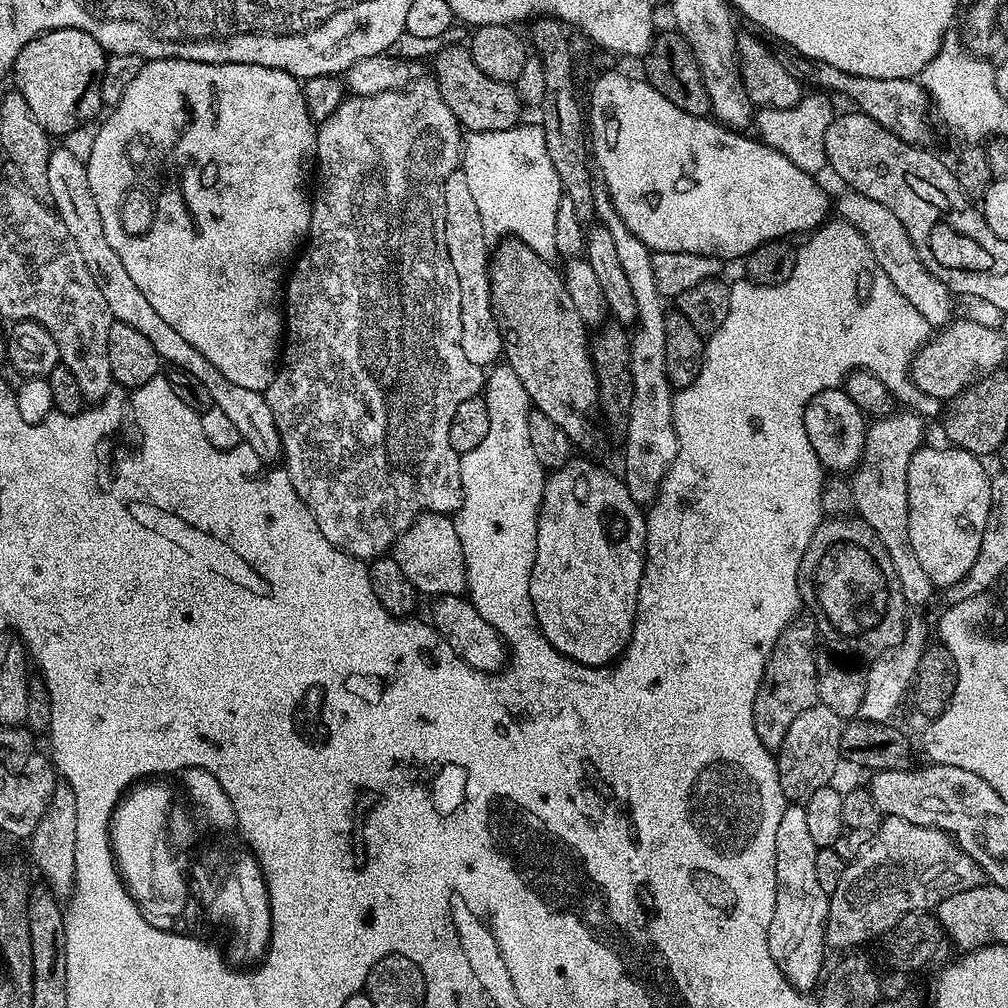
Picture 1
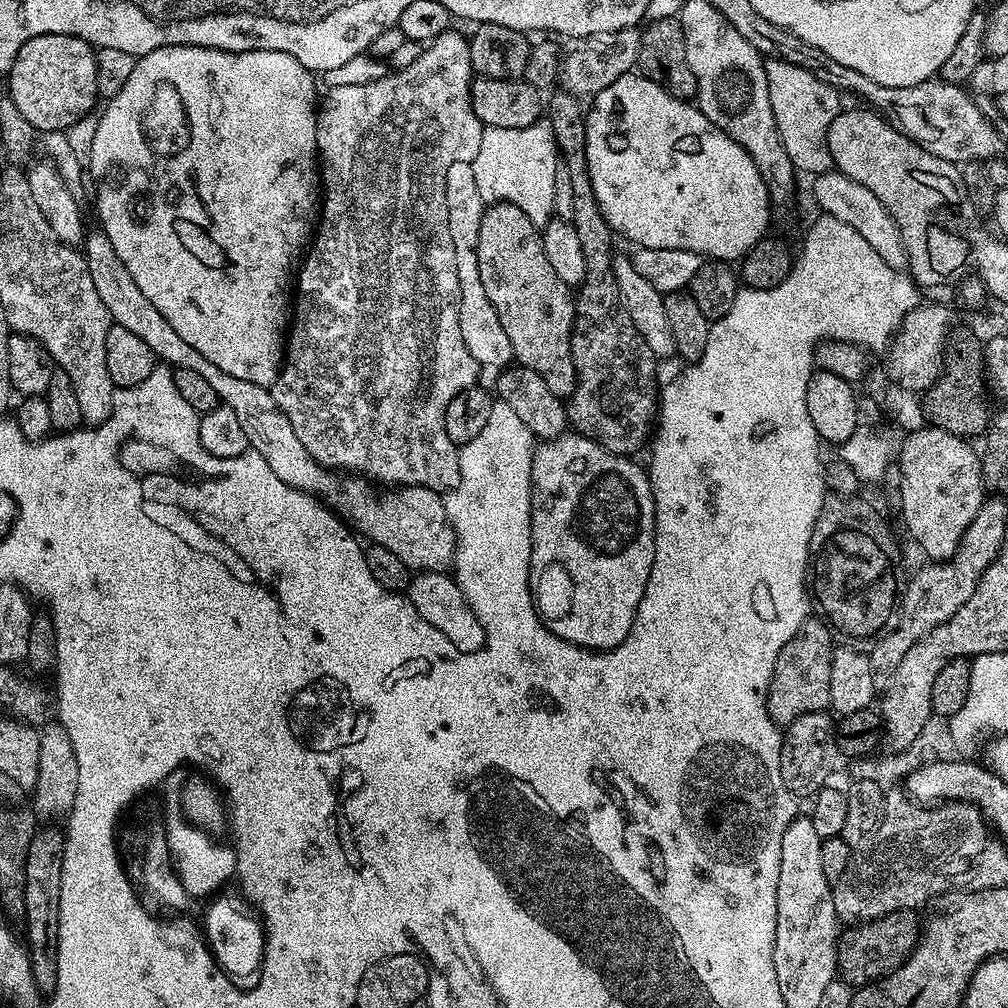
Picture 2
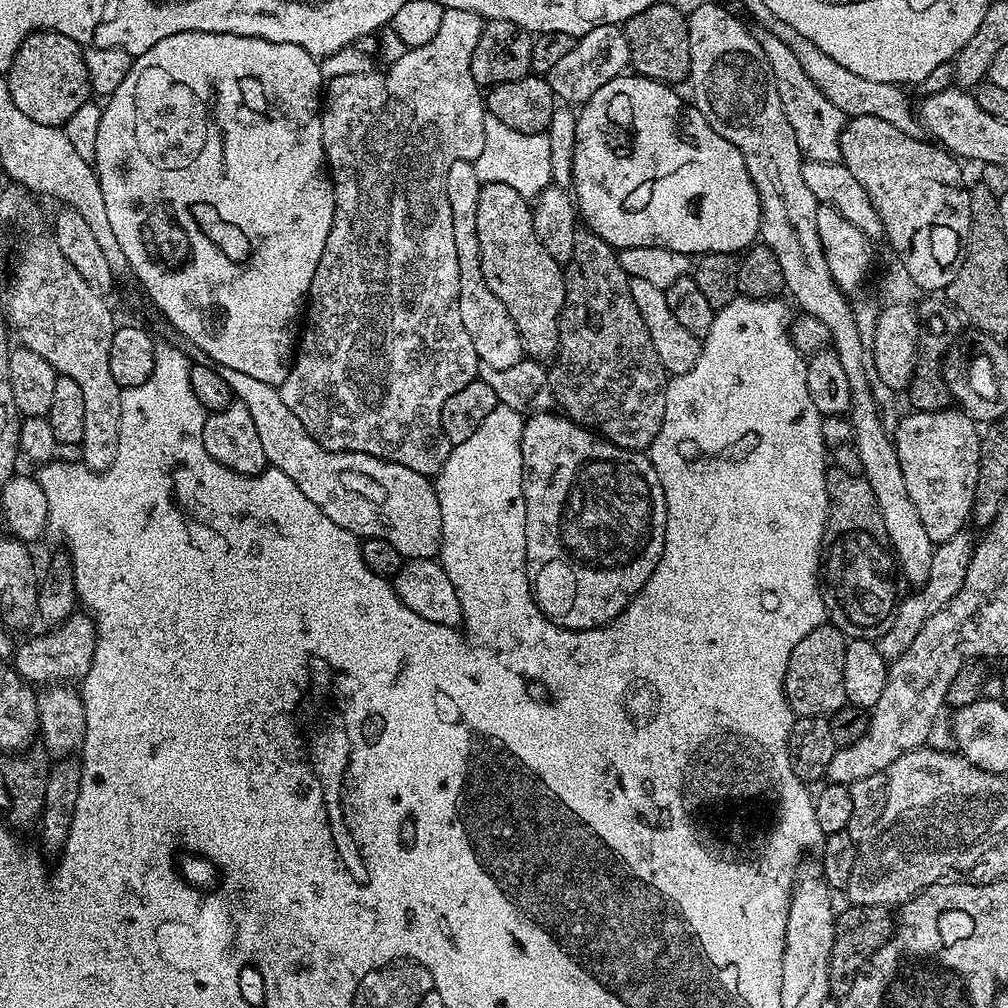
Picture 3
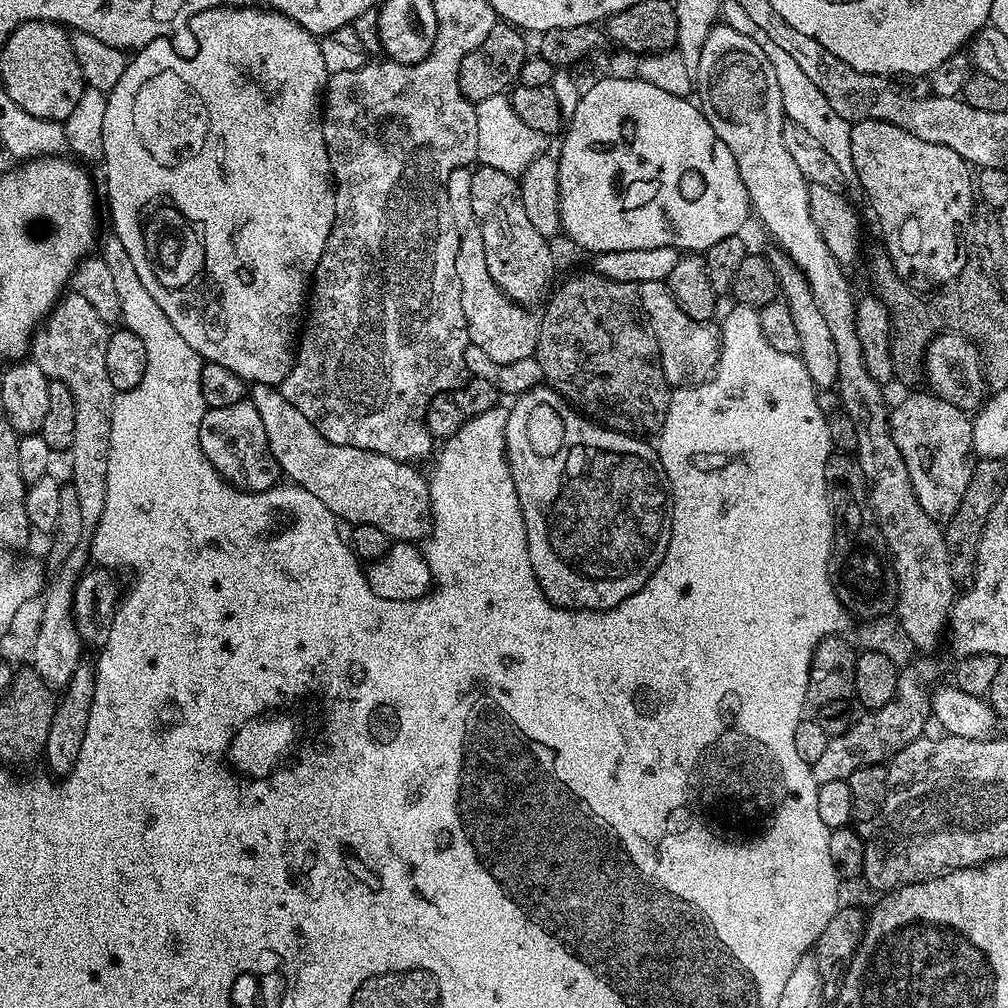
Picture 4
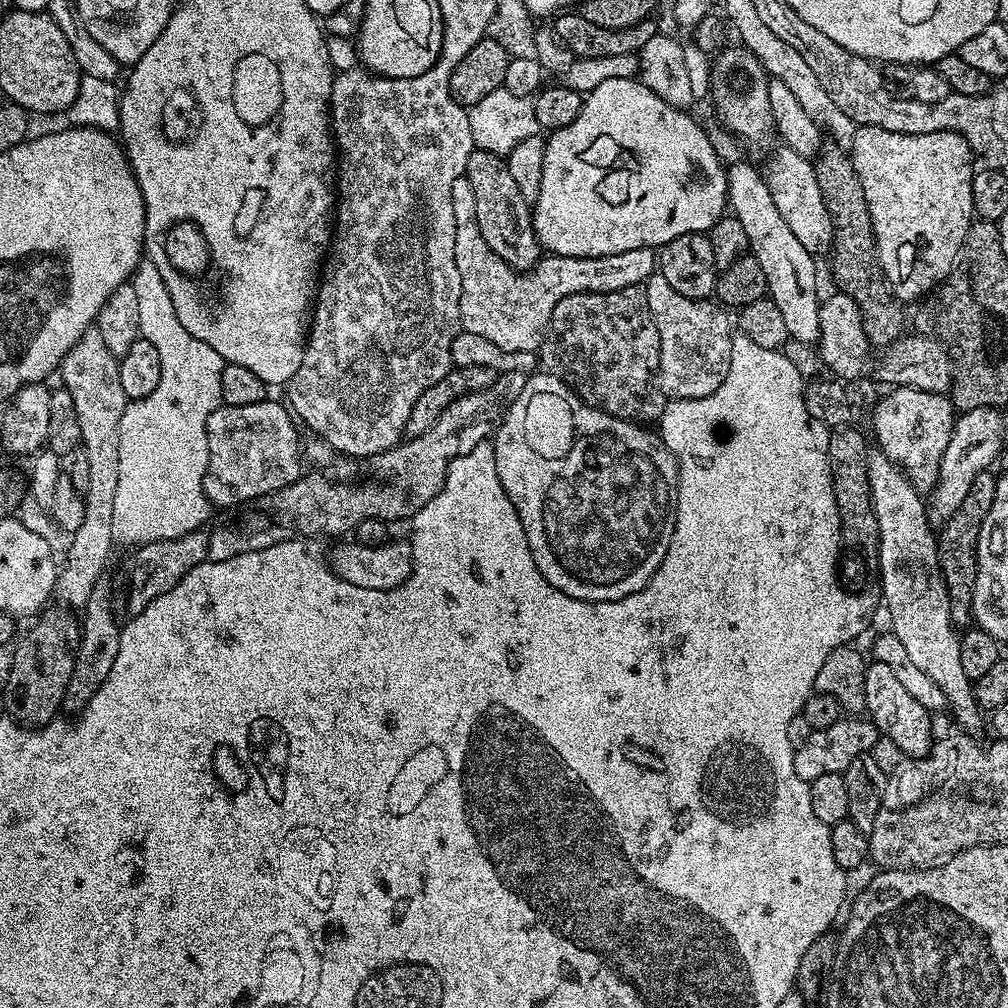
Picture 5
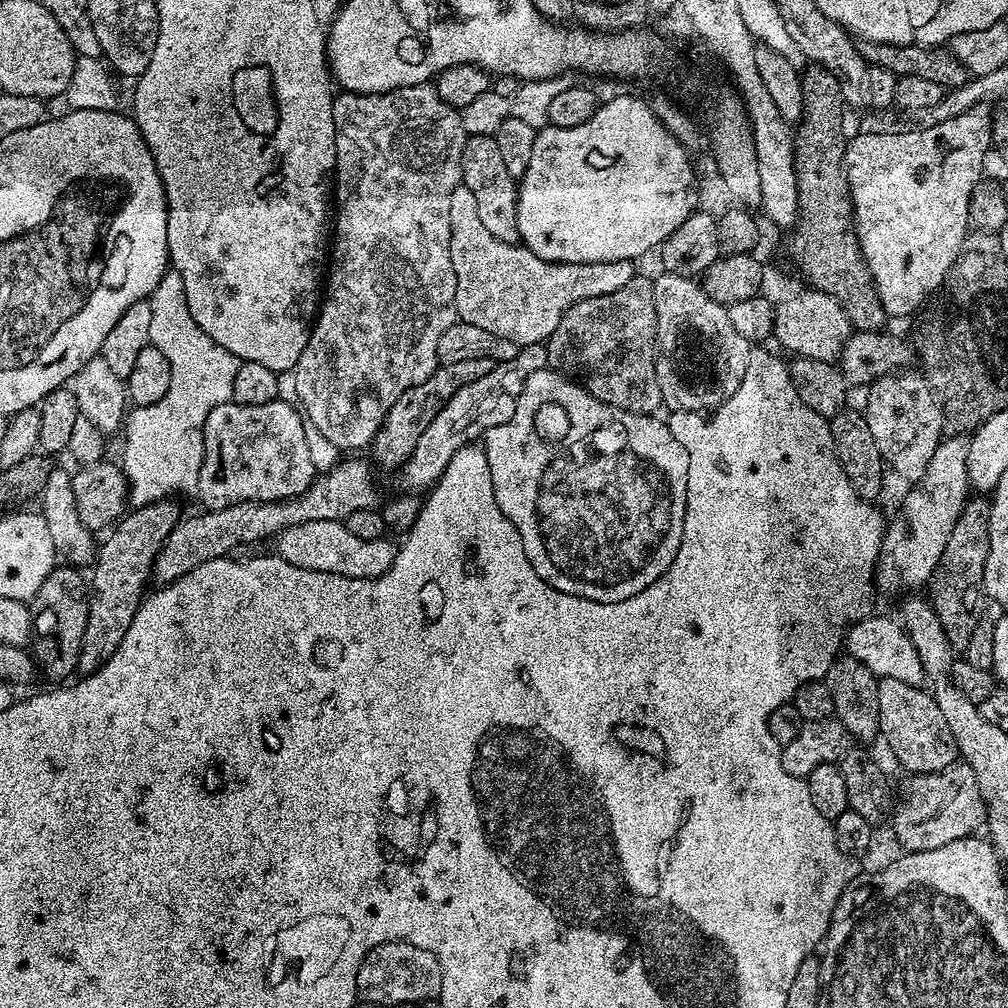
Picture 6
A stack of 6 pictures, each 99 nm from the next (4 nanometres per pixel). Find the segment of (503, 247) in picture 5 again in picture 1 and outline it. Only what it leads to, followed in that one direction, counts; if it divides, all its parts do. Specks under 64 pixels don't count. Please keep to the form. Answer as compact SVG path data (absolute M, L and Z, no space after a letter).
M515 238L503 241L500 249L490 256L490 290L492 291L492 308L496 312L496 321L504 334L503 359L508 359L507 367L522 382L531 407L546 414L556 426L571 438L577 449L592 448L600 440L600 428L592 424L592 415L597 415L600 403L598 378L592 366L589 329L578 318L574 302L570 299L570 290L566 290L564 278L555 263L543 260L526 242Z

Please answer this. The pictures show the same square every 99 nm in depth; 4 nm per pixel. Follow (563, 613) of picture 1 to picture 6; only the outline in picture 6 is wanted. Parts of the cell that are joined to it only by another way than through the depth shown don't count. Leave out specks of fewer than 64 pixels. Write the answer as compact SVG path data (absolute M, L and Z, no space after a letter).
M537 374L524 380L524 387L515 397L516 409L512 412L508 424L496 424L489 427L482 437L482 447L486 454L486 462L490 462L490 478L494 482L494 498L498 498L498 510L514 522L514 530L518 530L522 550L530 562L530 566L554 590L562 590L566 594L574 594L582 598L590 598L598 602L622 602L650 586L674 562L674 554L678 554L678 546L682 542L684 515L686 514L686 474L690 470L690 458L686 454L686 446L670 434L667 423L660 424L655 415L637 416L626 410L609 408L595 400L591 394L583 391L581 385L566 382L559 374Z

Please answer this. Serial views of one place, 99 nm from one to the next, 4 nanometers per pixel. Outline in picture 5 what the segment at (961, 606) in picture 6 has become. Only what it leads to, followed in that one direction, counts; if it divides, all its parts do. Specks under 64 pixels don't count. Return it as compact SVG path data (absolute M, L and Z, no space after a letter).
M991 471L978 474L971 484L962 506L954 510L950 519L944 521L938 532L936 549L938 562L942 570L942 578L946 584L946 594L950 598L950 618L957 629L964 630L973 623L972 599L974 598L974 582L976 581L976 543L982 530L982 522L994 502L996 493L996 476Z

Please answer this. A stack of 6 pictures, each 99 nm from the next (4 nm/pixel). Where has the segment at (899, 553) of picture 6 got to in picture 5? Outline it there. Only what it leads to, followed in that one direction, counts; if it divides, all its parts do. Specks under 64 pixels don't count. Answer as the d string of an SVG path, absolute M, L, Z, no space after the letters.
M975 408L957 415L950 442L946 446L946 454L942 454L940 459L938 482L926 496L928 519L933 525L943 525L944 521L950 519L954 510L962 506L974 478L989 471L999 461L1002 455L1000 447L1004 444L1004 420L1000 415L994 408Z

